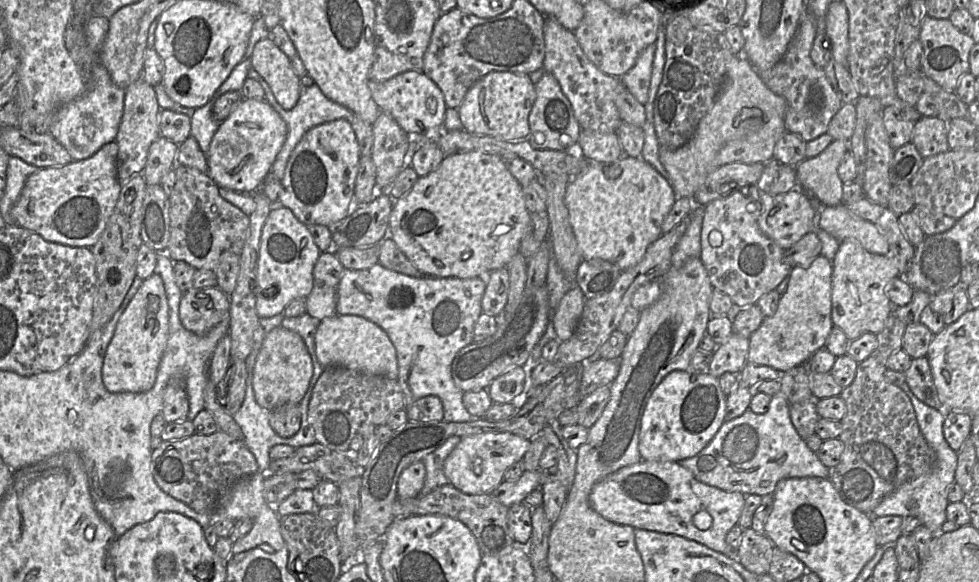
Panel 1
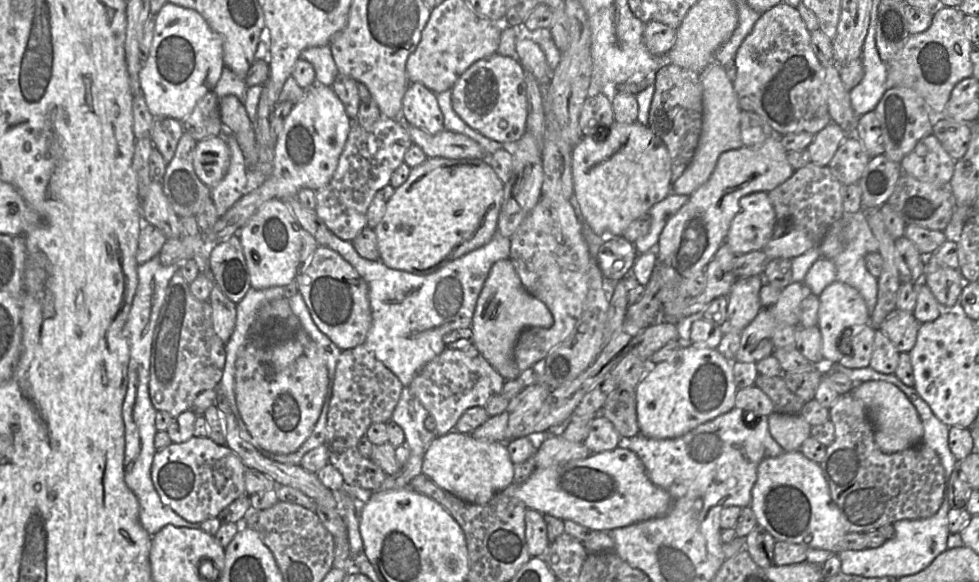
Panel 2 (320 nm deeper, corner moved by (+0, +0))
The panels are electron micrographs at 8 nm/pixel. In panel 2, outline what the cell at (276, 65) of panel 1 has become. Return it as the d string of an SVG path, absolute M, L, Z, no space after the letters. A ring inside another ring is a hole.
M411 83L402 100L402 120L430 134L444 130L437 94L421 83Z

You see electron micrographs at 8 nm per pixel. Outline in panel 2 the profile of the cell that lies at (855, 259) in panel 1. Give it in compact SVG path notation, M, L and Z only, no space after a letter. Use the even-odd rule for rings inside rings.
M835 280L819 296L818 328L822 336L822 354L824 362L836 364L846 354L838 348L838 343L845 330L870 323L870 311L859 291L852 286Z

